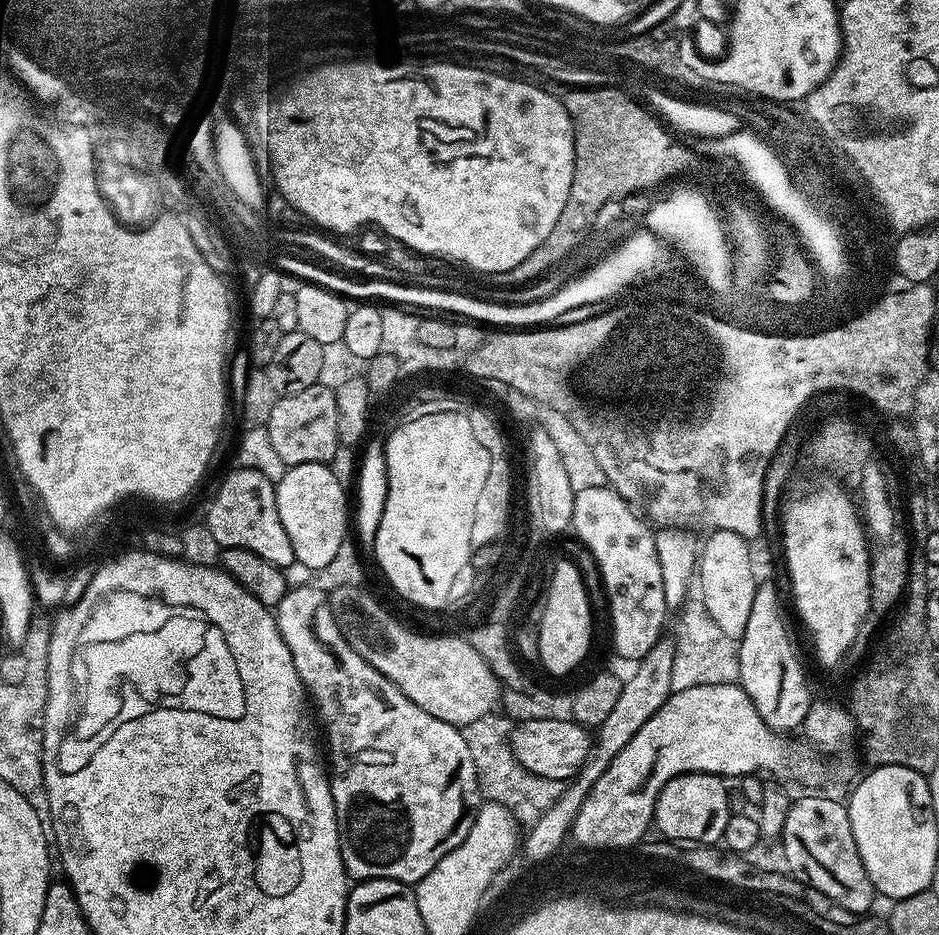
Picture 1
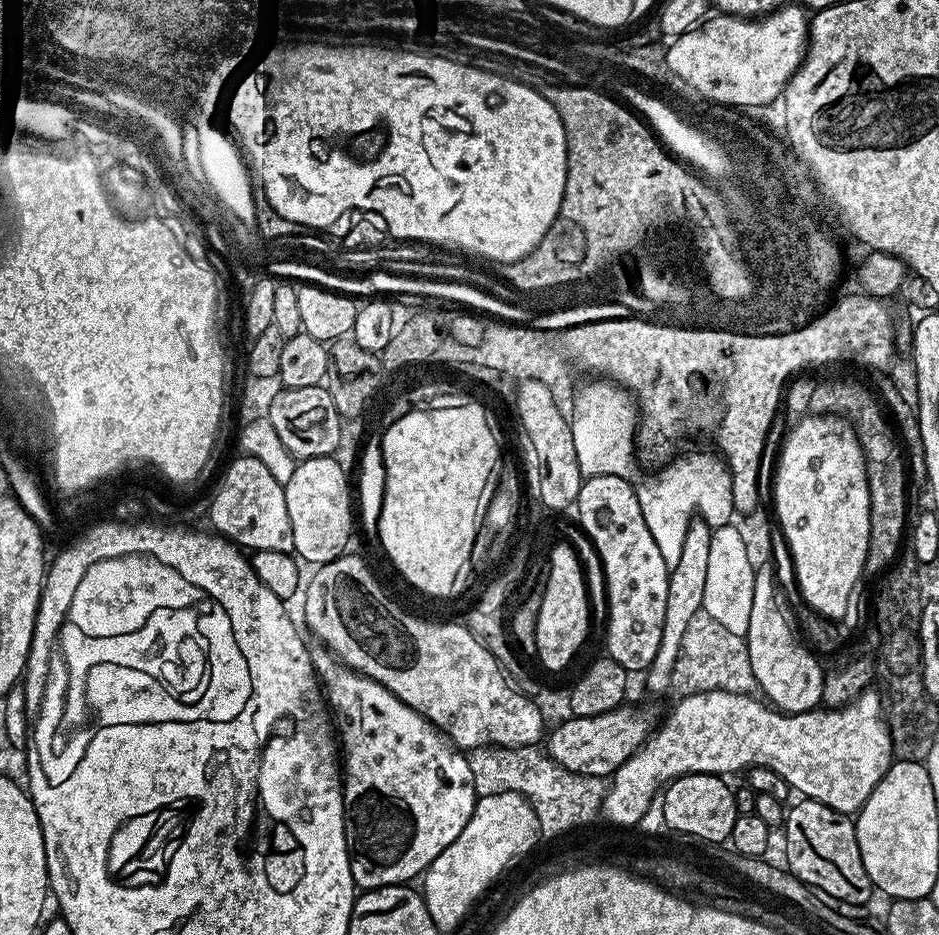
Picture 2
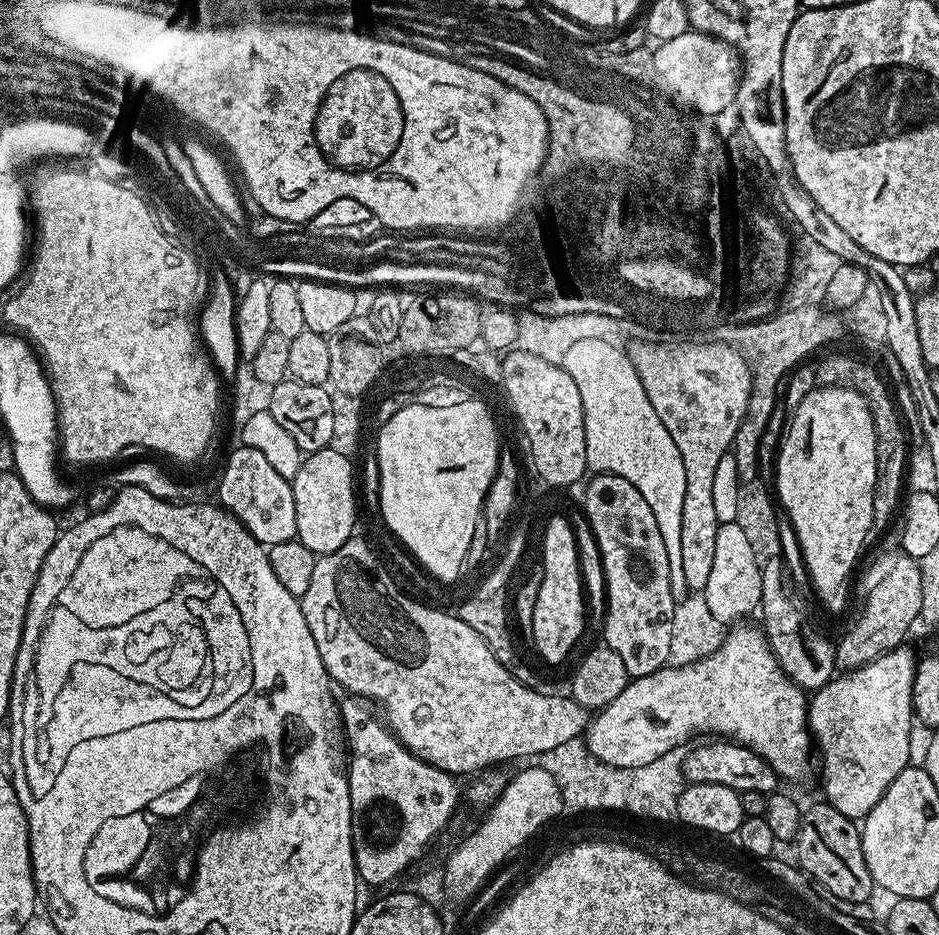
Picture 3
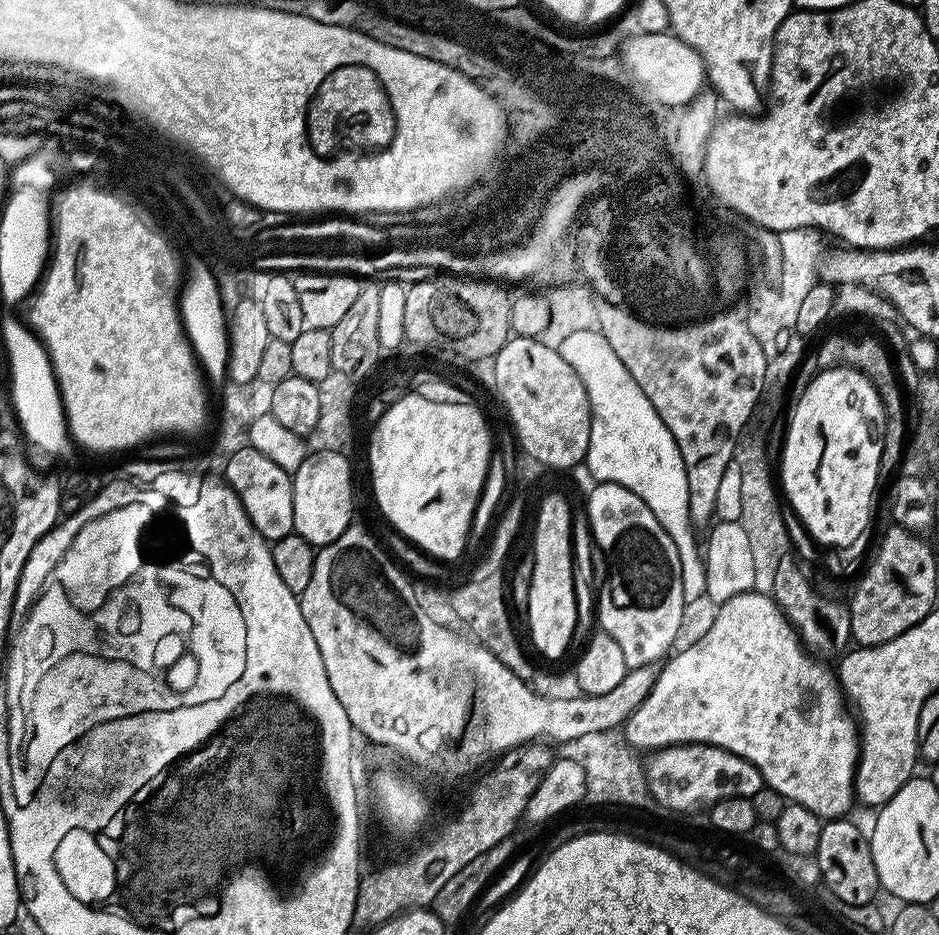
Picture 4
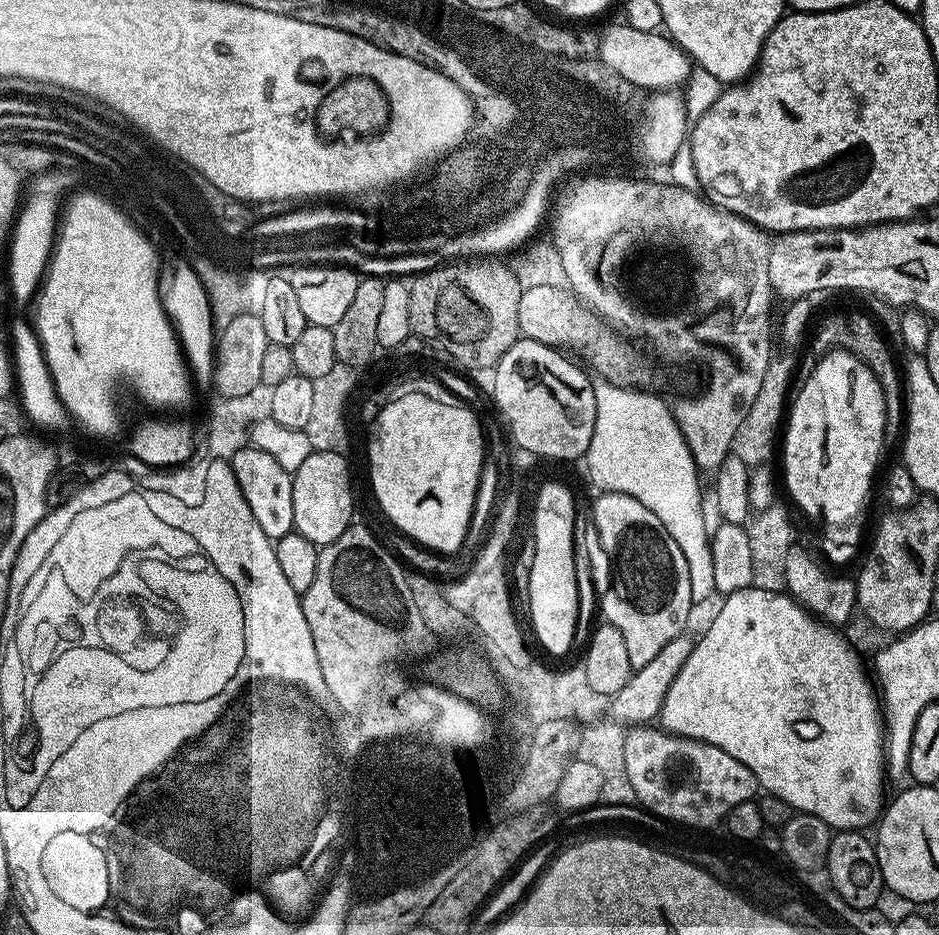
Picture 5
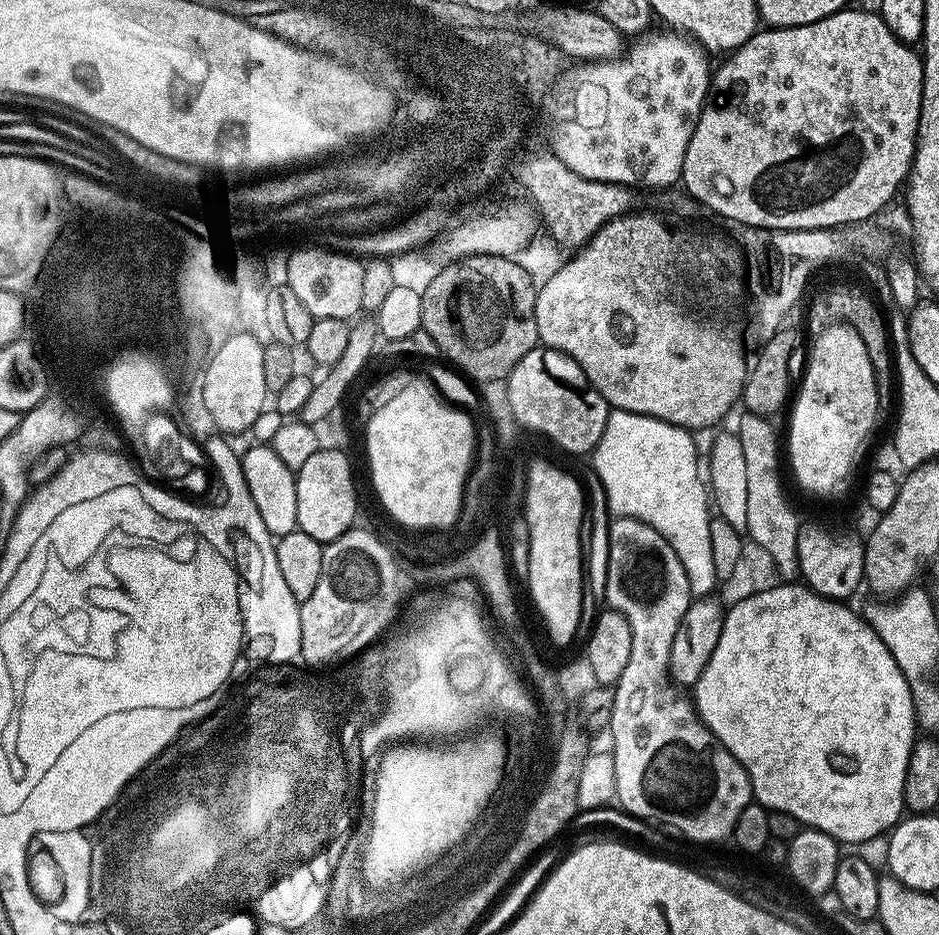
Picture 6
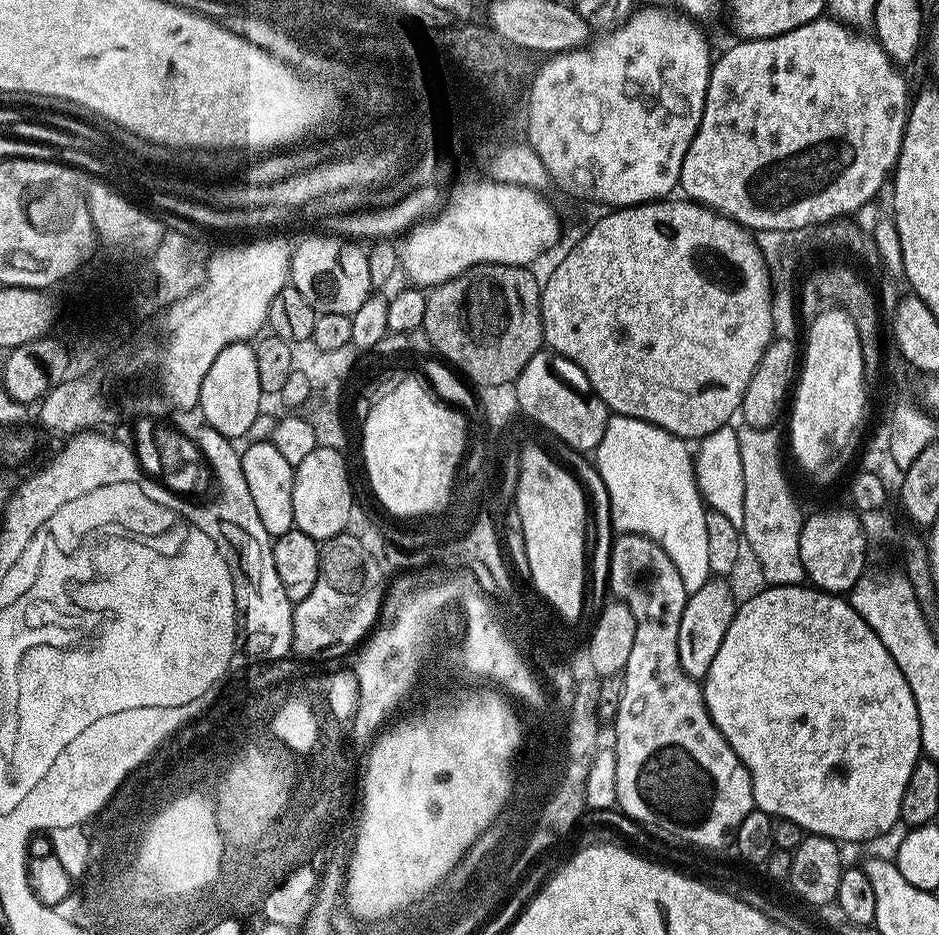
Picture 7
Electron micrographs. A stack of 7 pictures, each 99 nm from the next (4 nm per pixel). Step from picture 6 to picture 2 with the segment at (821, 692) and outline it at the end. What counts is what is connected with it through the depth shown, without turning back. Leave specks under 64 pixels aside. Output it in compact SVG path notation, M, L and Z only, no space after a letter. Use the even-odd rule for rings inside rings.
M621 706L597 716L574 716L561 720L547 733L547 755L566 770L583 776L611 777L649 739L648 720L636 708Z

